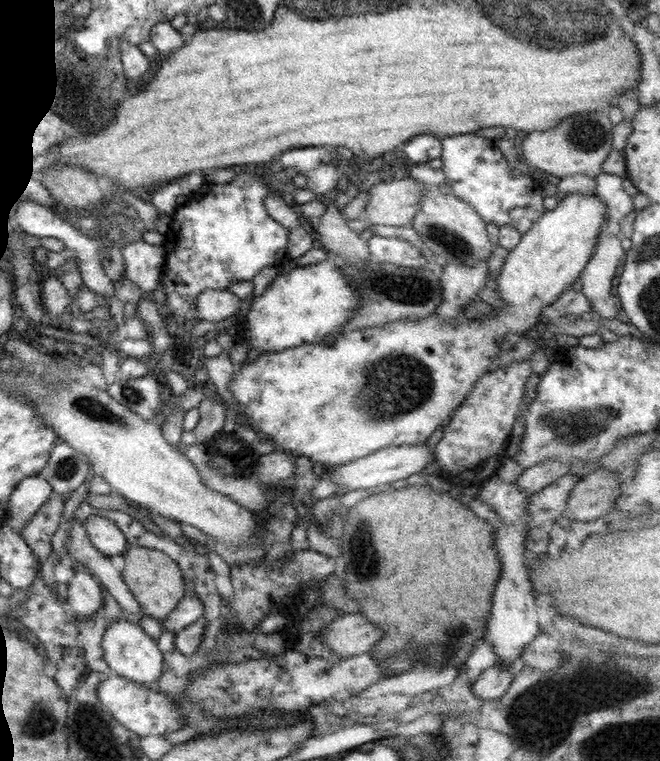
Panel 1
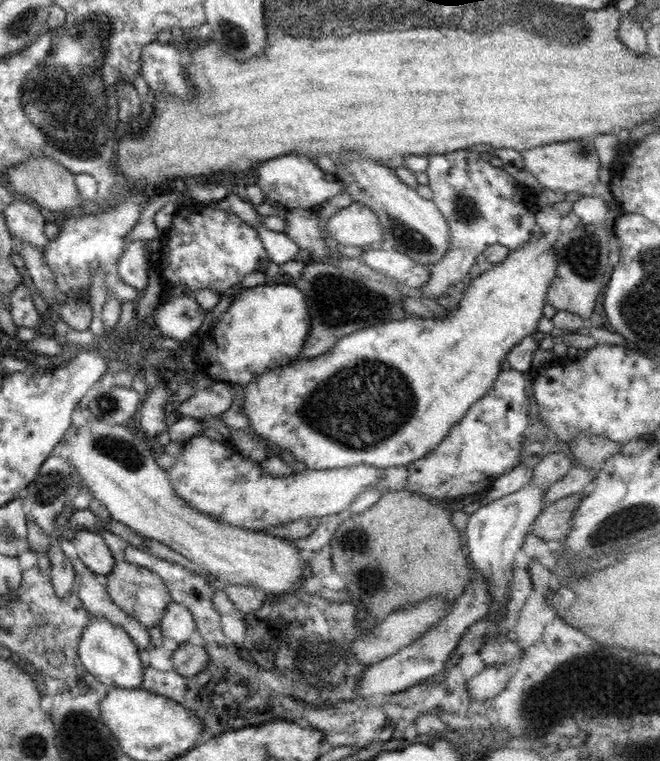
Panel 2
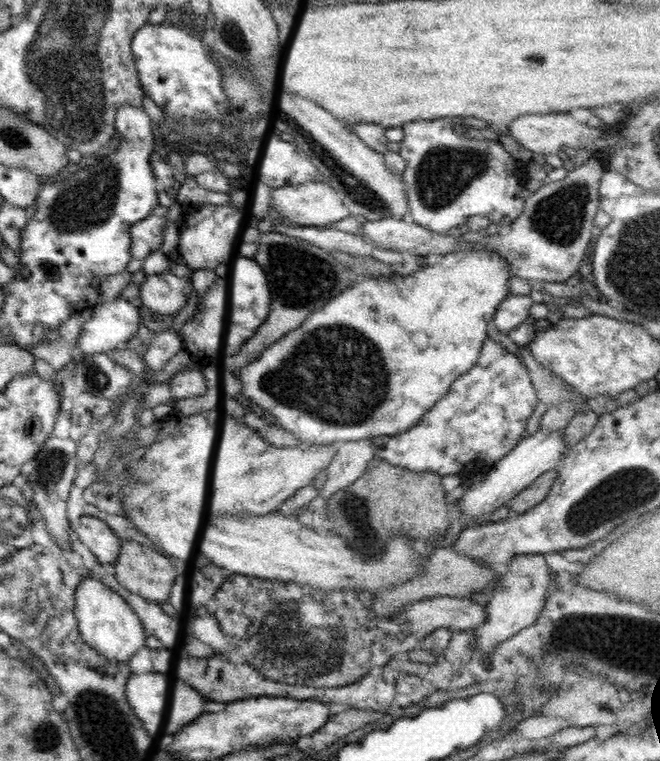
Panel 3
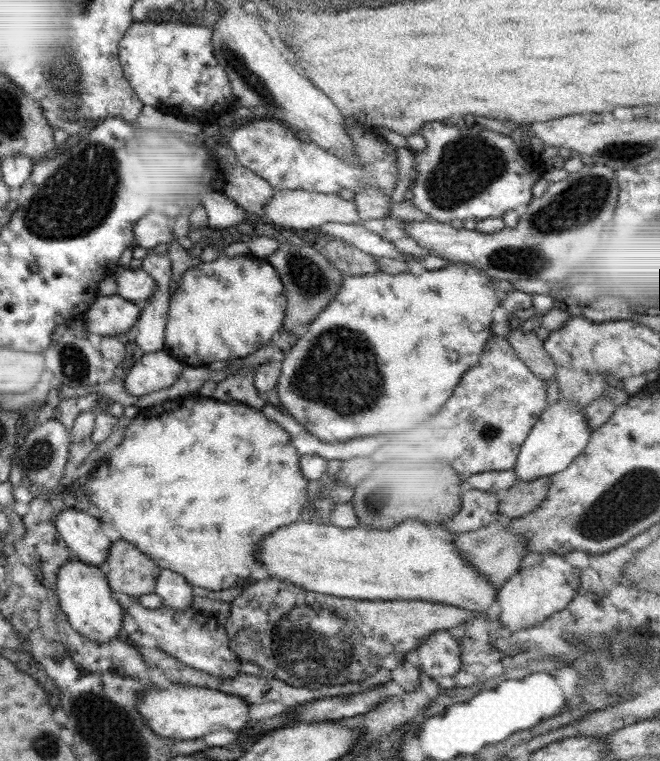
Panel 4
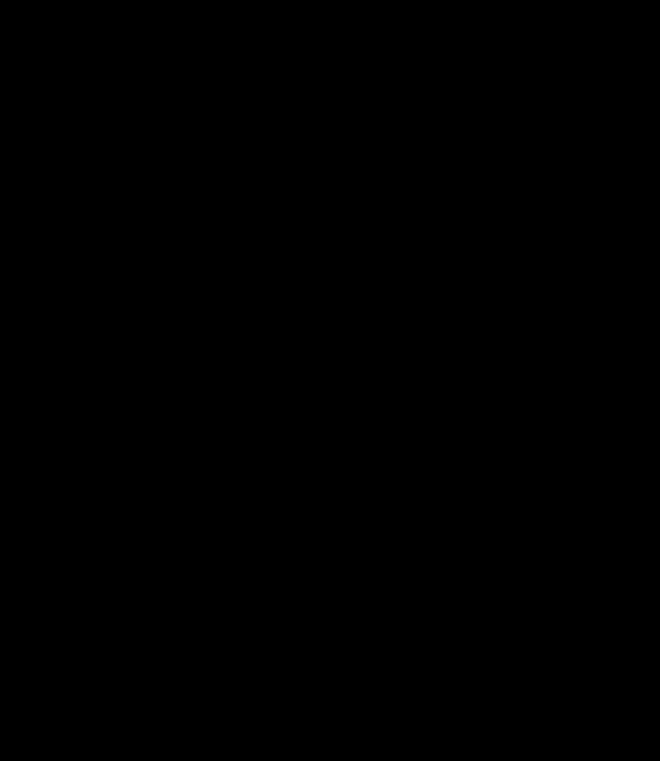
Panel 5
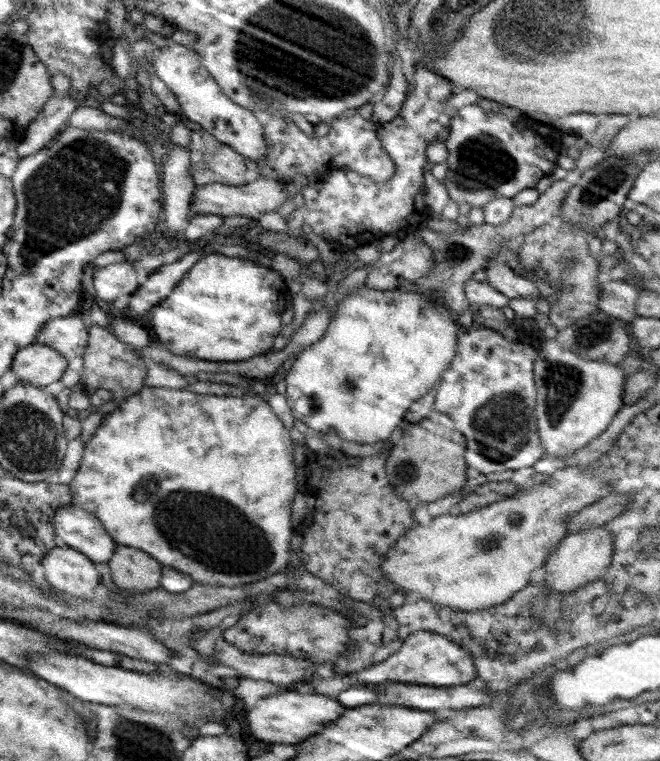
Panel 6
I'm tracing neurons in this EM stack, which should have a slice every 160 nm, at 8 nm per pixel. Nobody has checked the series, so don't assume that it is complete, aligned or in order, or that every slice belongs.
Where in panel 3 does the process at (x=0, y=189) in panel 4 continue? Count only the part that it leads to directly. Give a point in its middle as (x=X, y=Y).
(x=11, y=219)

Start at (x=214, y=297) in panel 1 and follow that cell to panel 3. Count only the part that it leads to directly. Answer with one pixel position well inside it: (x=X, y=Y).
(x=163, y=293)

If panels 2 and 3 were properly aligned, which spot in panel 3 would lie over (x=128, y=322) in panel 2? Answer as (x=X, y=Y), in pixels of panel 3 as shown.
(x=123, y=305)

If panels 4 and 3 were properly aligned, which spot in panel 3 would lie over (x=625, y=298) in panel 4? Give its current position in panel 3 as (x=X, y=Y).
(x=622, y=297)

